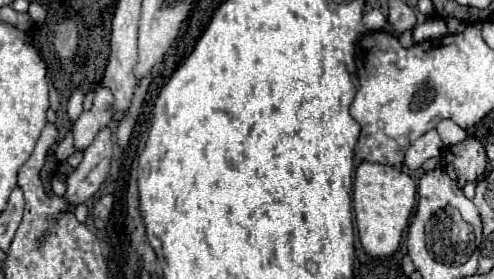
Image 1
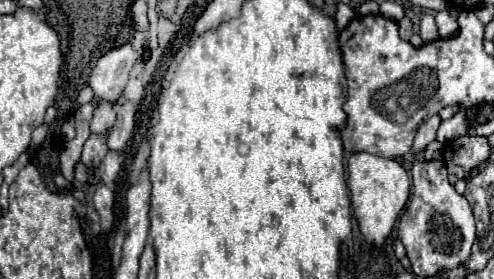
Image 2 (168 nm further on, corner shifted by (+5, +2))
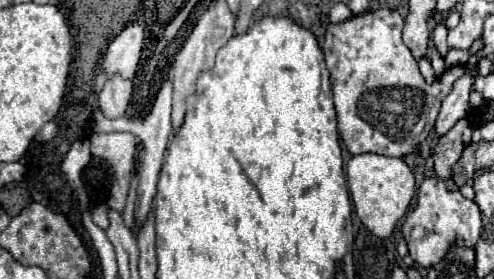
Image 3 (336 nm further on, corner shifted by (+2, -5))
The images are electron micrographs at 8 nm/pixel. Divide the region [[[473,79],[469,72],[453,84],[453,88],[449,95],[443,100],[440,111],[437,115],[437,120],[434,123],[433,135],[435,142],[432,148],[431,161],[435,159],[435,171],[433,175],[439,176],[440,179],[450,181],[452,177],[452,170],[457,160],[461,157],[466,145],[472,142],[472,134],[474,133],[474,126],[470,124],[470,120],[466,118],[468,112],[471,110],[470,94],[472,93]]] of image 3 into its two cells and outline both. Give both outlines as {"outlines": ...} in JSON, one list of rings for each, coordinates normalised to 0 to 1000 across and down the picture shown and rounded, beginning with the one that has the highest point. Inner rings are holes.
{"outlines":[[[[949,258],[917,301],[909,341],[897,358],[885,430],[879,441],[877,484],[881,498],[897,491],[929,434],[943,423],[953,394],[951,337],[955,333],[957,283]]],[[[947,423],[929,427],[929,434],[901,477],[897,491],[881,498],[872,577],[881,570],[881,613],[877,627],[891,642],[911,649],[915,609],[925,573],[933,563],[943,520],[955,509],[960,452],[951,444]]]]}

